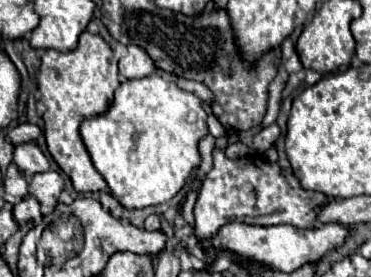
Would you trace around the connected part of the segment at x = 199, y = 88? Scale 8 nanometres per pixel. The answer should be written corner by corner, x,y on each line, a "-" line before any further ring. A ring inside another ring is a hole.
179,79
179,87
183,87
185,91
191,91
191,93
195,93
201,101
205,101
207,105
213,105
213,93
203,85
203,83
193,83
193,81
189,81
189,79

